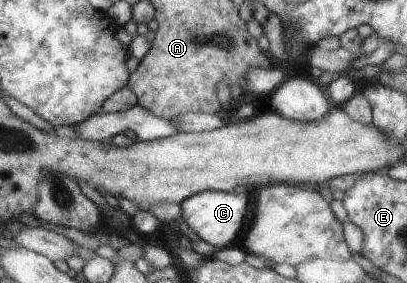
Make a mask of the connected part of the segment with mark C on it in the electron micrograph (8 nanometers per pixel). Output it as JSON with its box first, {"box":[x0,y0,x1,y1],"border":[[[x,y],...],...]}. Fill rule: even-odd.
{"box":[179,191,248,249],"border":[[[200,191],[182,200],[179,205],[179,220],[186,223],[200,240],[208,242],[215,249],[224,248],[228,244],[236,242],[236,236],[240,236],[244,232],[242,226],[244,226],[244,218],[248,214],[248,196],[246,194],[234,194],[232,191]]]}

